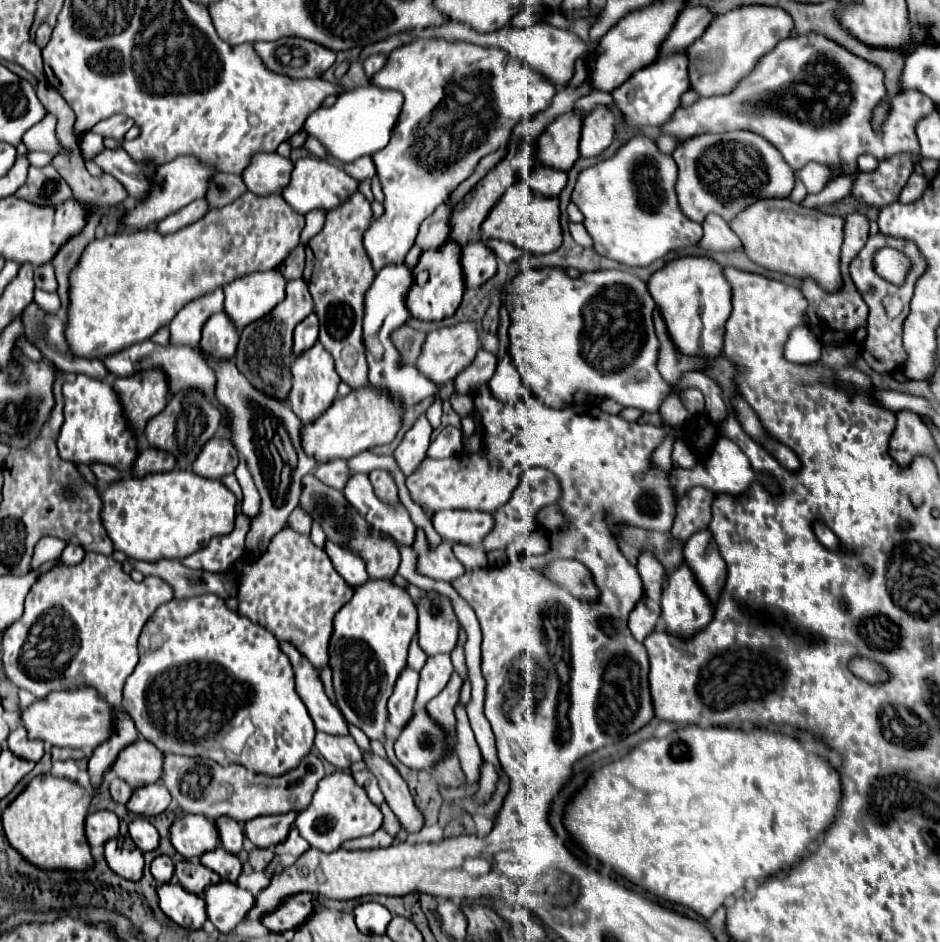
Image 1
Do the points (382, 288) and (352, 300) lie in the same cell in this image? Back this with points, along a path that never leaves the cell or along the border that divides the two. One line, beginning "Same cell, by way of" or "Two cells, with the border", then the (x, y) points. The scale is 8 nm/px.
Two cells, with the border (368, 378), (369, 364), (367, 363), (363, 341), (363, 319), (365, 297), (367, 291), (371, 288), (371, 283), (374, 283), (377, 273)

